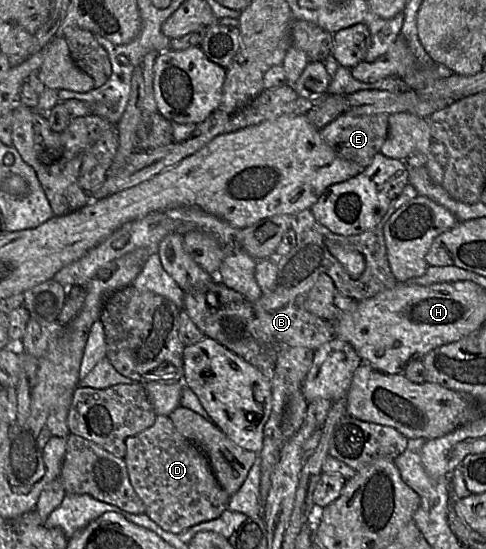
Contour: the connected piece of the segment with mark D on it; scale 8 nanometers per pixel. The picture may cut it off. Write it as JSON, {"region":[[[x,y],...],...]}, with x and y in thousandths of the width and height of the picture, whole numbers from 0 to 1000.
{"region":[[[323,754],[319,770],[257,803],[259,827],[253,832],[267,878],[290,907],[296,936],[325,954],[335,965],[352,971],[374,971],[416,951],[440,947],[469,927],[473,900],[444,874],[422,827],[405,811],[383,800],[356,774],[344,758]]]}

